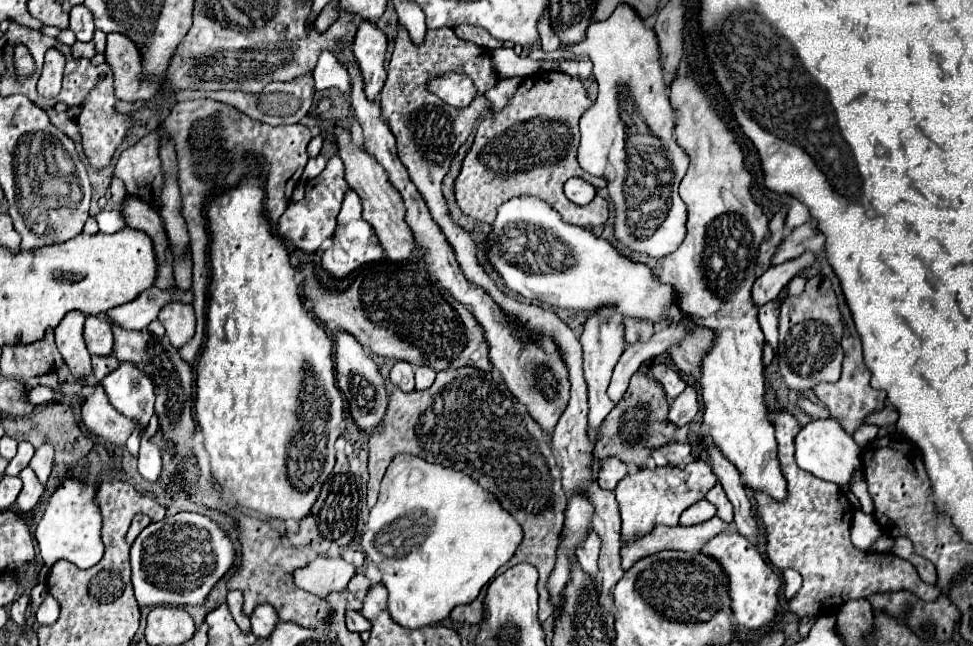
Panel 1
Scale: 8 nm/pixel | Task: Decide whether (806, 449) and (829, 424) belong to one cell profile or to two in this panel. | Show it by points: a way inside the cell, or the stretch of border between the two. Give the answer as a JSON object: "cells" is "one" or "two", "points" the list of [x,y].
{"cells":"one","points":[[813,434]]}

